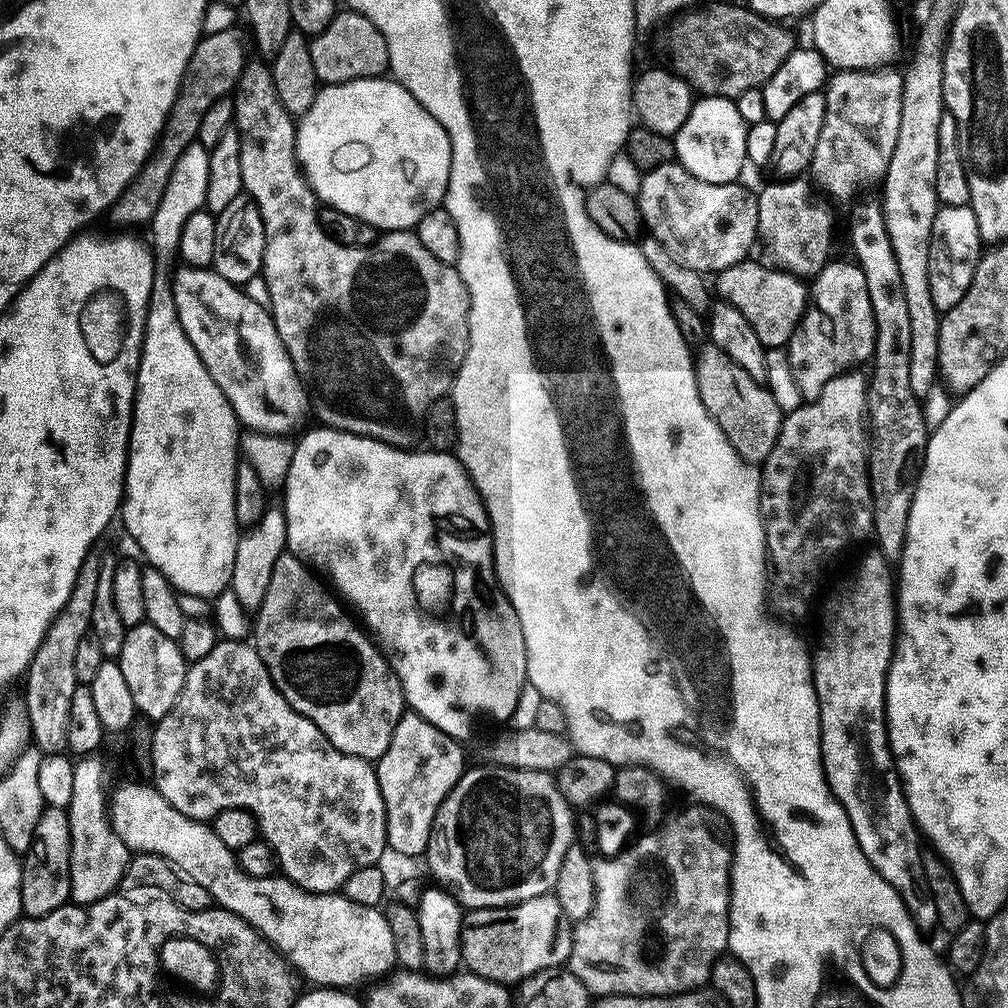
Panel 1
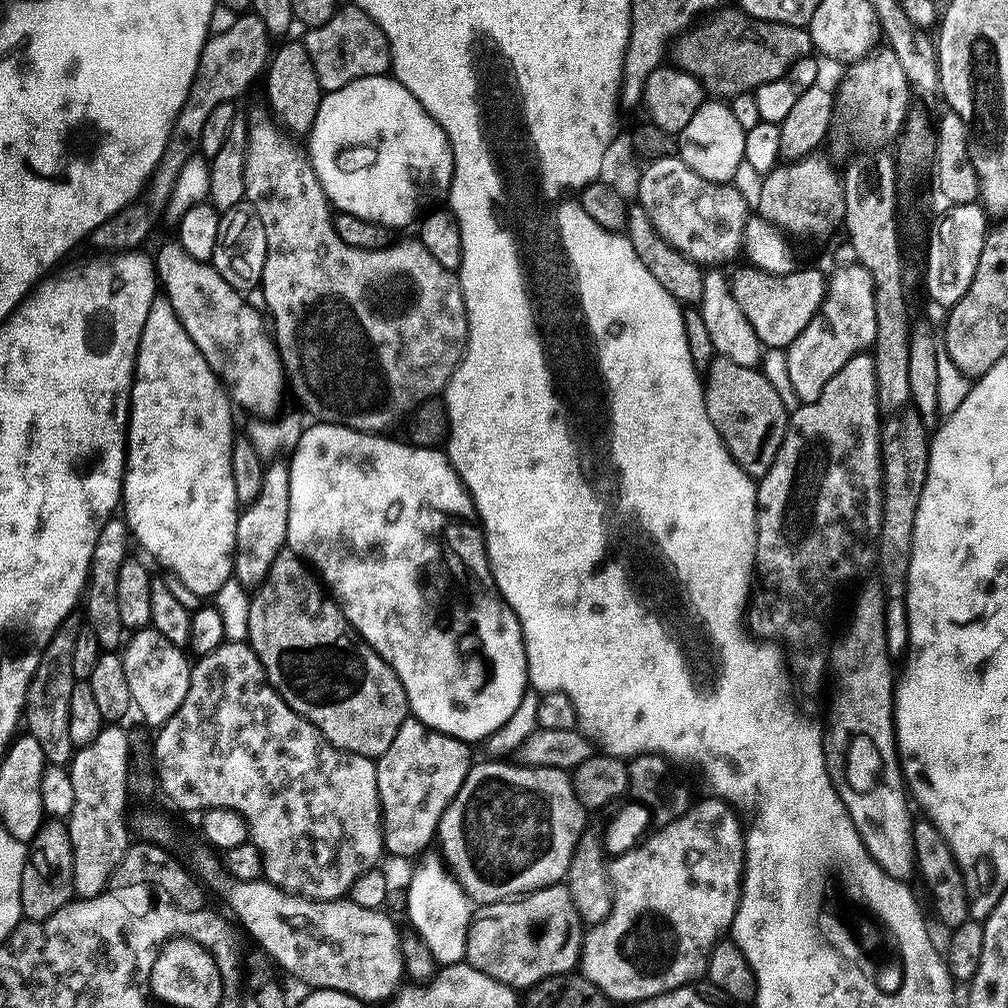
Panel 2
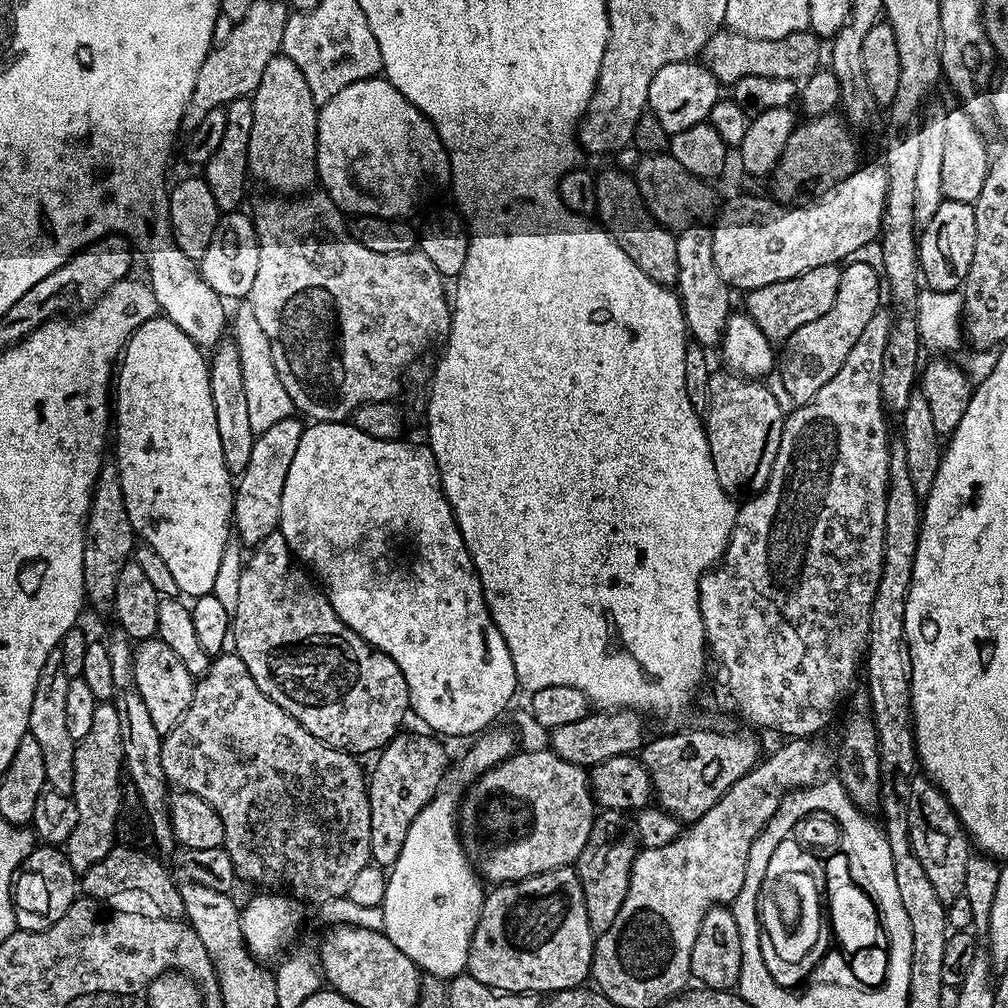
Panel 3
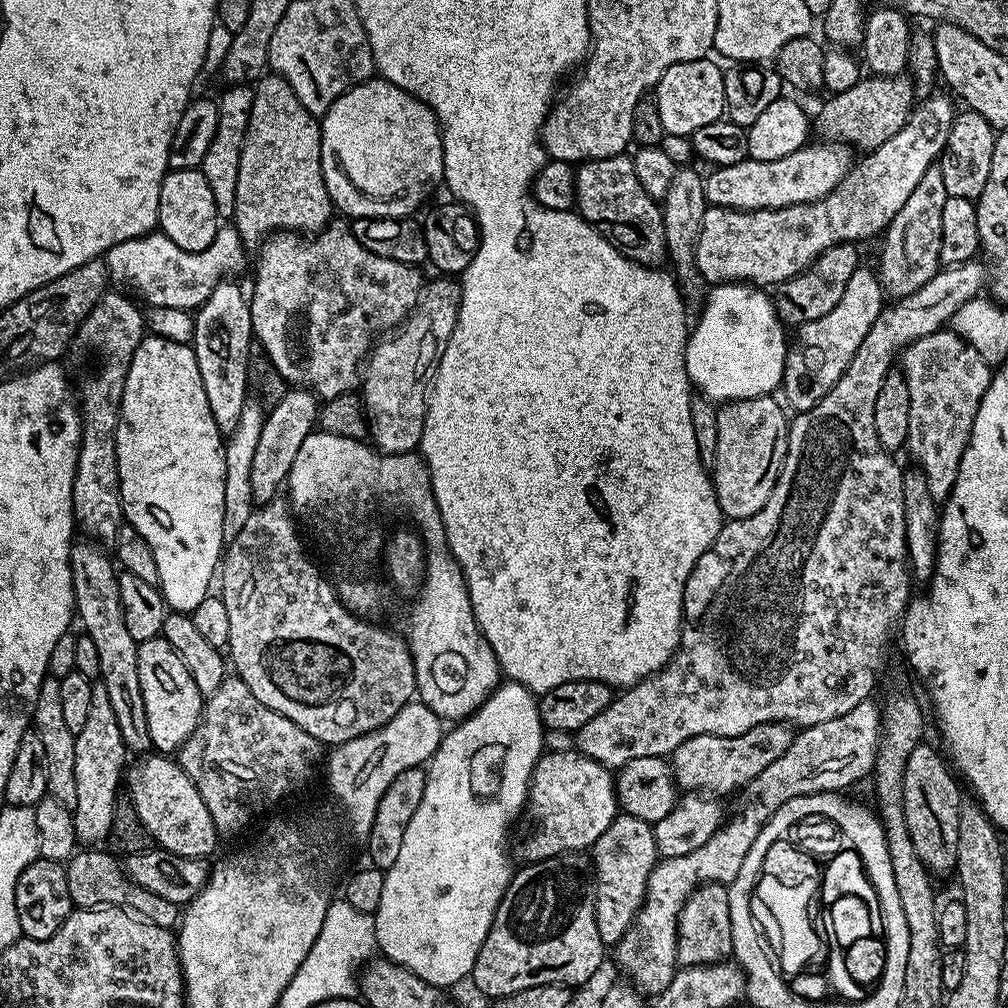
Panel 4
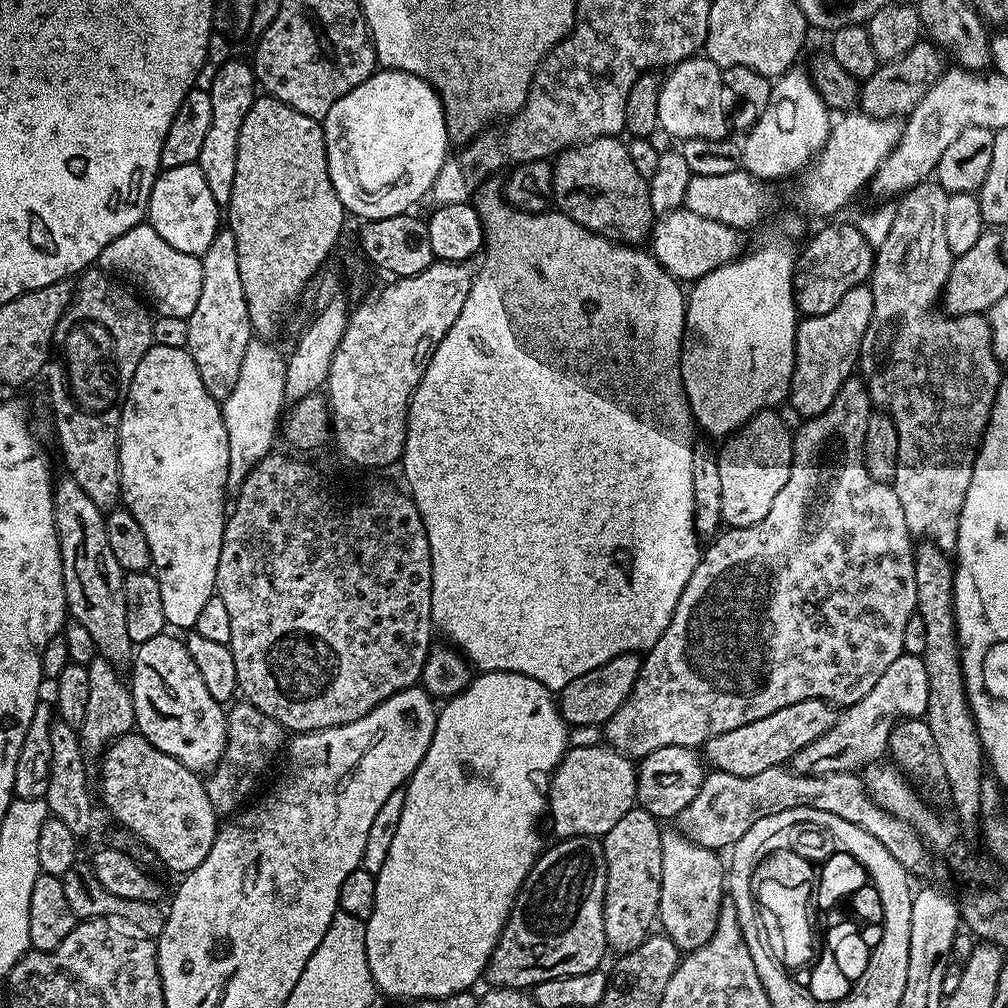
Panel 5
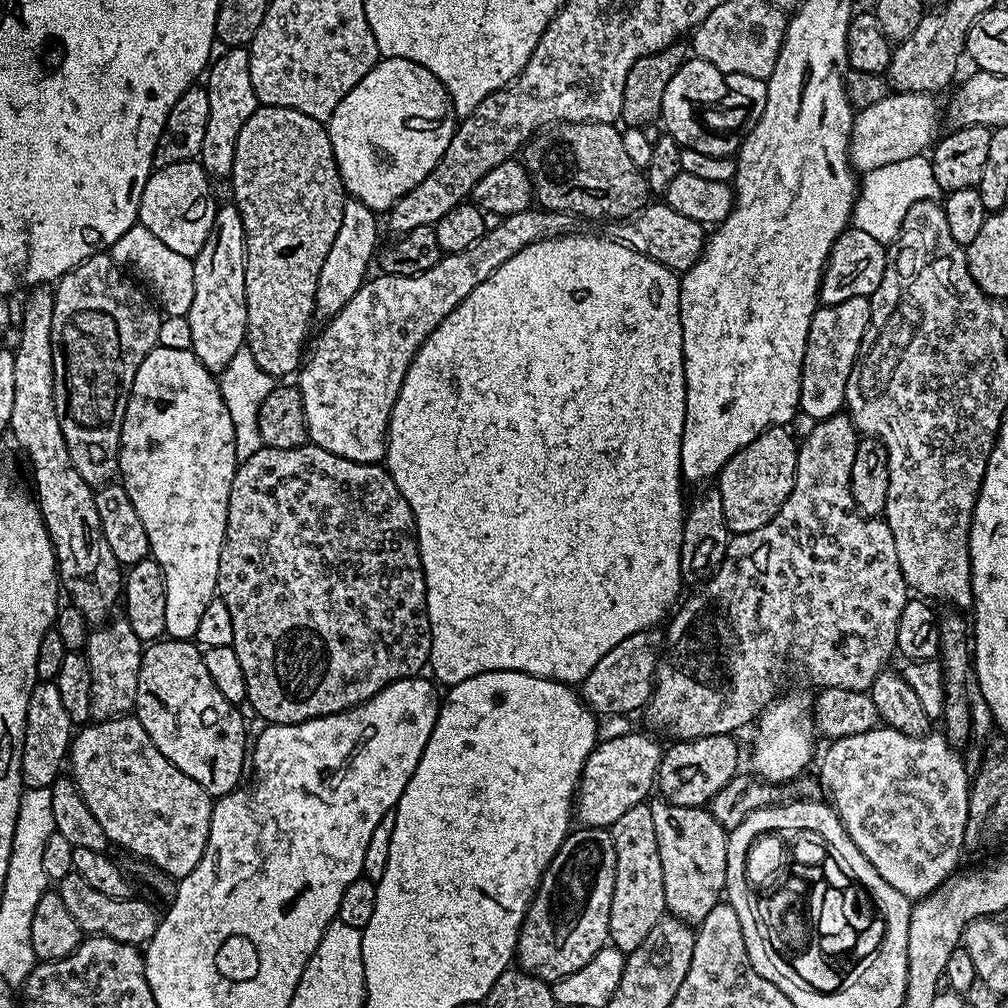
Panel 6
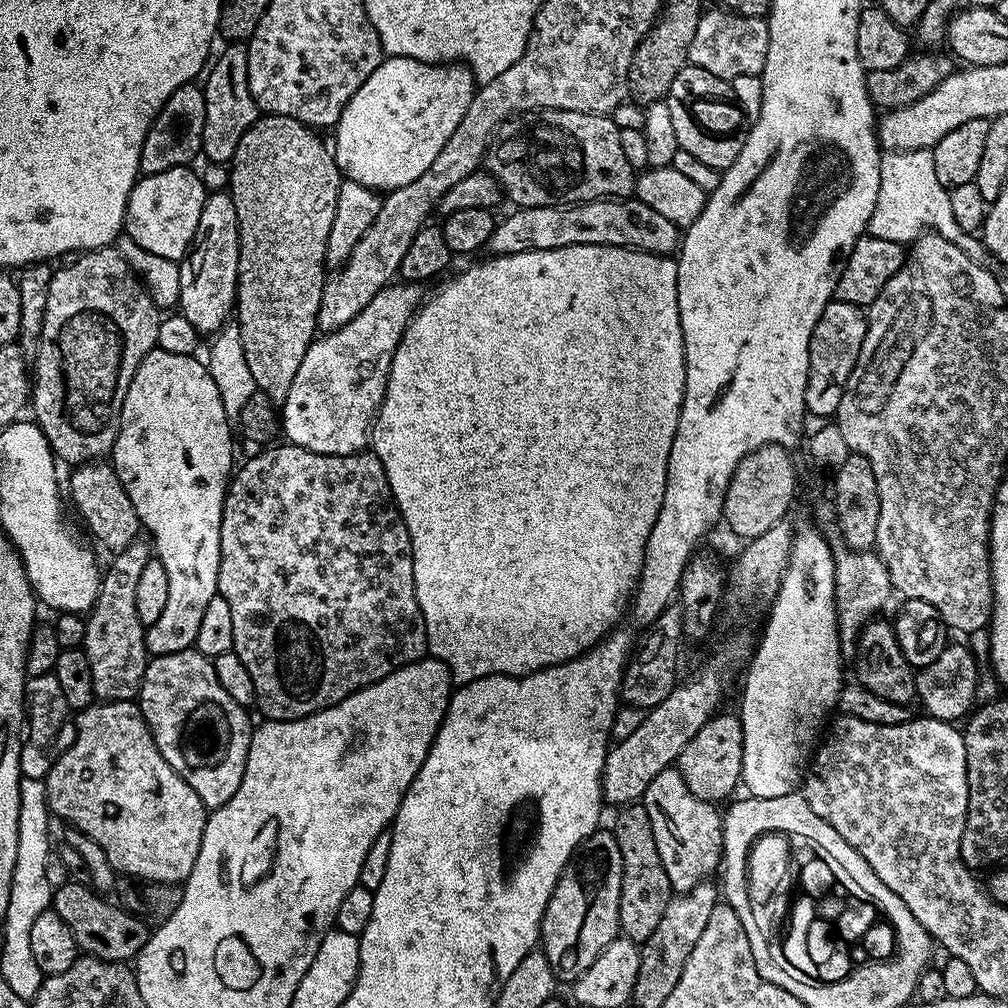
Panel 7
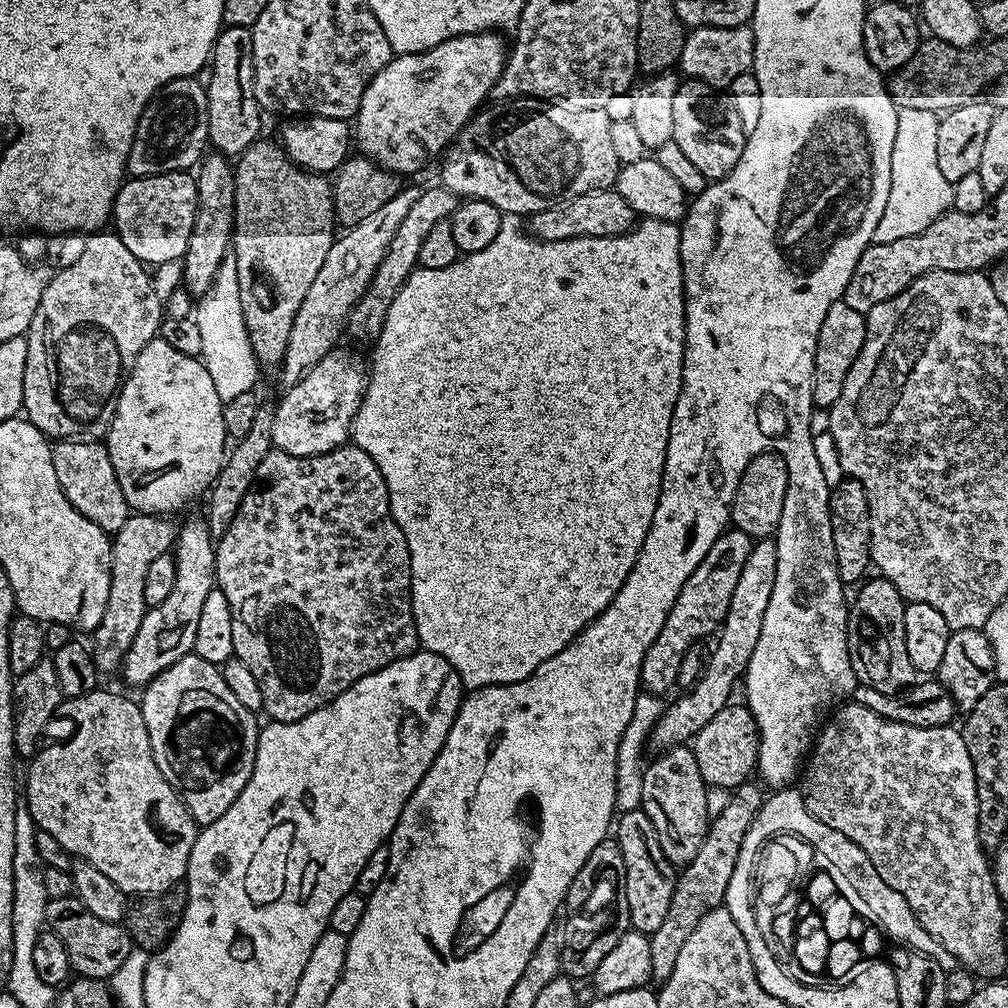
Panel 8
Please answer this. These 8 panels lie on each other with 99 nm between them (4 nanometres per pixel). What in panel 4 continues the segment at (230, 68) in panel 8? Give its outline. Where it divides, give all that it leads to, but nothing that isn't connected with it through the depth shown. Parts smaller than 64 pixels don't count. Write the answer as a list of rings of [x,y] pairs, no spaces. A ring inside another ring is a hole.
[[[251,83],[234,84],[223,90],[225,92],[216,100],[218,130],[214,130],[214,142],[210,142],[210,150],[206,150],[206,158],[202,158],[199,169],[206,178],[206,186],[210,186],[210,194],[214,194],[217,217],[231,218],[234,214],[234,198],[238,198],[238,162],[242,162],[242,146],[256,90]]]

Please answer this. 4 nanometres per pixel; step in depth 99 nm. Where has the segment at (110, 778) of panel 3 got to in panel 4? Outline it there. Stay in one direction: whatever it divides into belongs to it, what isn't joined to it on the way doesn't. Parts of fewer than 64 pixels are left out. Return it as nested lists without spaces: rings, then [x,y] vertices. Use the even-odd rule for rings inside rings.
[[[93,683],[92,693],[90,694],[90,711],[86,717],[86,726],[76,733],[74,742],[74,782],[78,782],[78,802],[72,814],[72,820],[76,823],[77,841],[92,846],[95,840],[103,841],[110,830],[110,822],[114,818],[116,809],[116,797],[118,789],[122,784],[122,773],[125,771],[124,756],[126,749],[122,742],[122,730],[118,730],[118,721],[114,718],[114,709],[110,706],[110,698],[106,695],[106,686],[102,683]]]

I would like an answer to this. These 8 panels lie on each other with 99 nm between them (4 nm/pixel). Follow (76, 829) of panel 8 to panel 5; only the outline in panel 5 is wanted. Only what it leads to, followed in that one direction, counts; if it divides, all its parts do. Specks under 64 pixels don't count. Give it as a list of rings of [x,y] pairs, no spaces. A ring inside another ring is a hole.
[[[133,730],[120,736],[104,749],[99,757],[100,763],[100,796],[108,807],[110,815],[116,819],[119,827],[129,828],[134,835],[150,850],[154,850],[157,861],[165,864],[172,872],[187,874],[194,871],[210,854],[210,846],[214,846],[214,838],[218,831],[218,814],[214,806],[210,806],[210,798],[204,789],[204,780],[195,772],[191,772],[182,762],[170,758],[166,754]]]

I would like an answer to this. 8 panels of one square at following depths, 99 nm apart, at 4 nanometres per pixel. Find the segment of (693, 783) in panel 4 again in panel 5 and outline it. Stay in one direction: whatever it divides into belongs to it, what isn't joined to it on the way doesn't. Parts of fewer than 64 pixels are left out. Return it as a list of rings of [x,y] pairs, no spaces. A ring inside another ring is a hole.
[[[824,700],[794,702],[766,718],[758,718],[758,722],[750,722],[746,726],[738,726],[738,730],[710,738],[702,746],[702,756],[717,772],[750,778],[754,774],[762,774],[762,770],[787,765],[798,750],[810,746],[814,738],[822,738],[822,734],[836,724],[837,717],[837,709]]]

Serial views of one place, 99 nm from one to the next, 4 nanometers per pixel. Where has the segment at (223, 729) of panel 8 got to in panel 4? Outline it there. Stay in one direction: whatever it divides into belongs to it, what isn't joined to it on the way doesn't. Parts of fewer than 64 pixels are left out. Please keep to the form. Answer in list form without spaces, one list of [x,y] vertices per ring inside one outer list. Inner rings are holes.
[[[163,638],[139,641],[138,682],[142,682],[142,703],[146,705],[146,726],[150,726],[152,748],[160,754],[175,753],[198,726],[205,697],[194,686],[186,662],[178,658],[174,646]]]

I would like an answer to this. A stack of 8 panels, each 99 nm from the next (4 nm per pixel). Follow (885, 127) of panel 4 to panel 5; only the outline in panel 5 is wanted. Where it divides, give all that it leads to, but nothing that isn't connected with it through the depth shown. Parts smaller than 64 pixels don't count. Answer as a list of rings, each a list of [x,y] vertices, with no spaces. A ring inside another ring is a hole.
[[[931,42],[915,44],[912,49],[896,60],[883,61],[870,74],[868,80],[860,85],[859,111],[867,116],[882,116],[885,118],[904,118],[922,102],[926,90],[946,71],[945,57],[941,49]]]

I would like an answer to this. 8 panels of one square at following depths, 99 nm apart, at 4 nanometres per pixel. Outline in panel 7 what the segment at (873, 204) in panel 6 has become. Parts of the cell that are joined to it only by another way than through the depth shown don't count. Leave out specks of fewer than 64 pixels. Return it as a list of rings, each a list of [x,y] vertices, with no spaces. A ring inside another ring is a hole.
[[[929,149],[881,155],[878,202],[874,202],[874,214],[868,223],[868,232],[878,238],[908,246],[931,230],[958,246],[974,266],[990,270],[995,265],[992,253],[986,250],[981,237],[964,232],[958,222],[954,222],[948,194],[949,189],[943,188],[938,182],[938,174],[934,174],[934,158]]]

